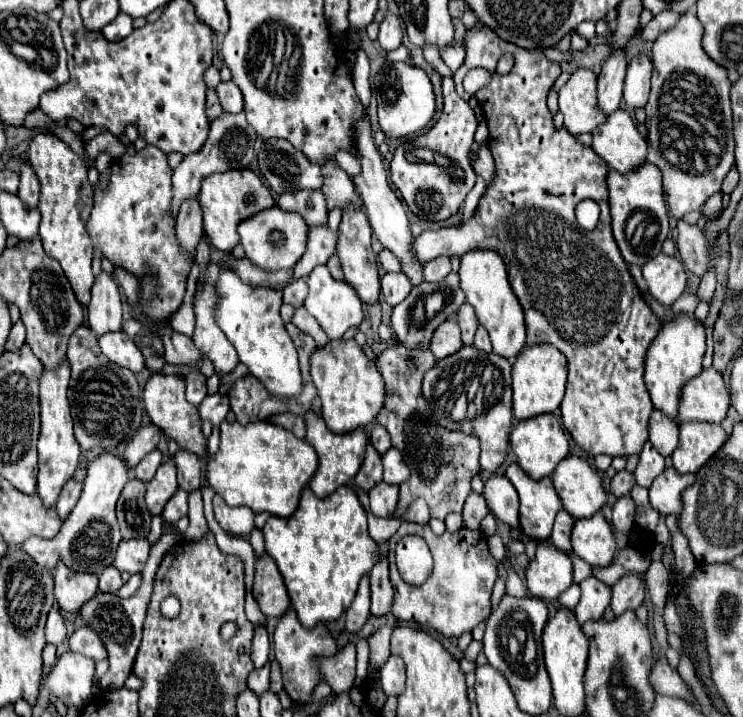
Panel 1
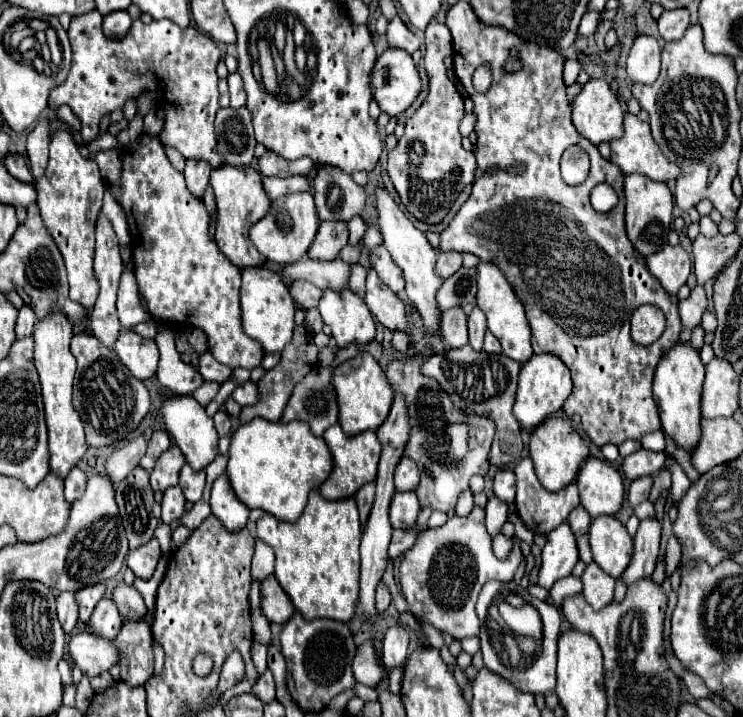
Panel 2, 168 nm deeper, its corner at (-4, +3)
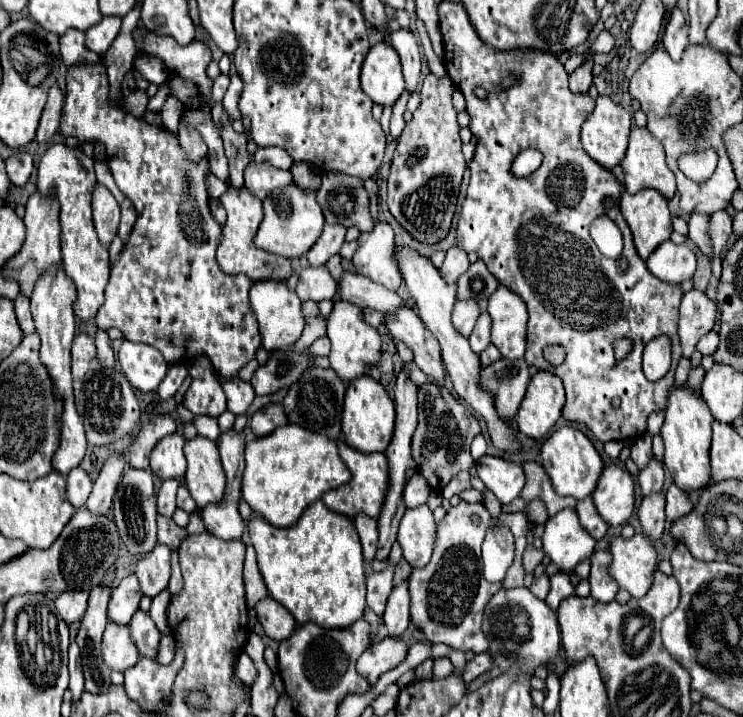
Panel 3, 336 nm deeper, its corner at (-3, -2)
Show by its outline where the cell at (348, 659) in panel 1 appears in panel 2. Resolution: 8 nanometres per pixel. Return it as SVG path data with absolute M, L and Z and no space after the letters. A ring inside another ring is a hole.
M368 640L362 646L358 646L354 662L352 662L352 672L356 682L364 684L364 686L376 686L376 682L380 680L380 666L376 662L376 650L374 644Z

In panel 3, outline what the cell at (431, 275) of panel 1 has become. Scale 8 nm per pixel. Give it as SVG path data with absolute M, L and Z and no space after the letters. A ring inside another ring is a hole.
M451 247L445 255L445 263L441 267L441 277L447 283L457 283L459 275L463 275L469 269L469 259L467 253L461 251L459 247Z

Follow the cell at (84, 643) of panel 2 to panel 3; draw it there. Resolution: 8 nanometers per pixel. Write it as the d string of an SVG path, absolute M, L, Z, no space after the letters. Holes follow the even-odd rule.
M109 623L103 635L103 659L113 671L127 671L139 661L139 651L127 625Z

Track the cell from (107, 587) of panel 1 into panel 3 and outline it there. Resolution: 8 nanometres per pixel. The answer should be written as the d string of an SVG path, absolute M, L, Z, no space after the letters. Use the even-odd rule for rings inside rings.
M137 611L129 623L131 627L131 637L135 639L135 645L139 647L139 653L143 657L155 659L157 651L159 651L159 641L161 641L161 633L155 627L155 623L149 619L147 613Z

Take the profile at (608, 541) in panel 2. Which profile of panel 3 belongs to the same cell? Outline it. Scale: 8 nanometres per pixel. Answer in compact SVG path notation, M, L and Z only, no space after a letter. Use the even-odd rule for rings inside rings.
M635 533L629 539L615 537L609 551L613 553L611 575L619 587L637 599L643 597L653 585L653 573L657 569L657 551L651 539L643 533Z

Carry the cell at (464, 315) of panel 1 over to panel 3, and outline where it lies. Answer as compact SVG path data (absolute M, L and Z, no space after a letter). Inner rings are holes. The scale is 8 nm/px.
M483 313L483 315L479 317L479 321L477 321L471 337L469 337L471 349L473 349L475 353L481 353L481 351L491 343L491 339L489 339L489 329L491 329L491 319L489 319L487 313Z

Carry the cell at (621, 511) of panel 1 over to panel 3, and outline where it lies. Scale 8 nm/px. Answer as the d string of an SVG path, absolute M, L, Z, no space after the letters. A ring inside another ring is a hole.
M653 457L651 463L645 469L641 469L641 473L639 473L639 487L641 487L643 495L647 495L651 491L659 491L663 487L663 479L665 479L663 463Z

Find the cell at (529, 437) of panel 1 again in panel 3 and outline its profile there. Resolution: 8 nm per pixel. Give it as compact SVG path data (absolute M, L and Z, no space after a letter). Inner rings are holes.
M565 425L565 427L557 429L543 443L543 447L541 447L541 459L543 459L545 471L551 475L555 491L559 495L571 495L577 501L589 497L595 491L597 481L601 477L601 471L605 467L603 461L601 461L601 455L593 447L593 443L577 427L571 427L571 425Z

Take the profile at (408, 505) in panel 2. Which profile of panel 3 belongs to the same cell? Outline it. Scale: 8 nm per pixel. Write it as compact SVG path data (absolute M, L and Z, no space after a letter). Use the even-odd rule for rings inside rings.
M427 505L405 511L399 525L397 541L401 543L403 557L411 567L425 567L431 559L437 539L435 529L437 523Z

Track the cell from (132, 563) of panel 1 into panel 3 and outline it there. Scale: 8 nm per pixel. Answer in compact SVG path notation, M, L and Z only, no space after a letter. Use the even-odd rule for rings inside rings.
M157 545L145 559L137 563L135 575L139 577L141 589L147 597L159 595L171 577L171 549L165 545Z

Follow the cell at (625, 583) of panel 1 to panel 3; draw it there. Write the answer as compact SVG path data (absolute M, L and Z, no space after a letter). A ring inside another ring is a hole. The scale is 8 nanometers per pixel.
M657 491L651 495L645 495L639 507L639 521L643 527L643 533L649 539L659 539L665 527L665 493Z

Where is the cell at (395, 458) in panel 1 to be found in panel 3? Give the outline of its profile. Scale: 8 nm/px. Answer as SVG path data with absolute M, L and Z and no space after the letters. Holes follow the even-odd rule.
M417 473L417 475L413 475L413 477L407 481L407 487L405 487L405 491L403 491L405 505L411 507L411 509L413 509L413 507L419 507L419 505L423 505L423 503L427 501L429 493L431 493L431 489L429 489L427 481Z

